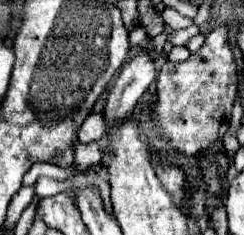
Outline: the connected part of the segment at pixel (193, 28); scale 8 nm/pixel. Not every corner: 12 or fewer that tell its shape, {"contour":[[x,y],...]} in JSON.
{"contour":[[165,23],[164,31],[175,46],[186,46],[200,33],[194,24],[174,30]]}

